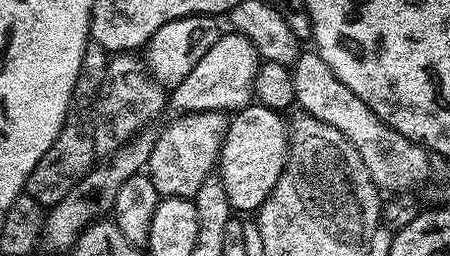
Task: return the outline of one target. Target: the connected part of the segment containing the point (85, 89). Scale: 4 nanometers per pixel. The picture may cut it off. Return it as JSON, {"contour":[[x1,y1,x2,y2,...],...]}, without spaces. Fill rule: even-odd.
{"contour":[[89,40,82,55,82,67,78,71,78,79,74,83,72,108,66,115,62,131,58,139,54,139,50,151,46,151,42,159,38,159,34,171,30,171,28,176,26,191,39,205,51,207,66,199,66,195,74,191,76,184,92,170,98,160,92,138,92,108,94,98,99,95,102,83,106,79,109,60,108,50,103,49,97,41]]}

